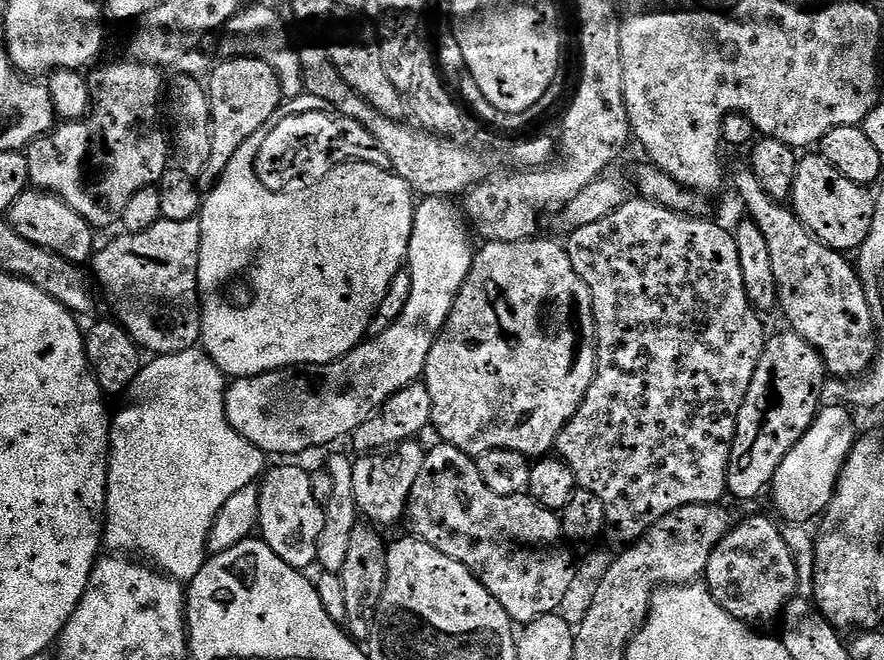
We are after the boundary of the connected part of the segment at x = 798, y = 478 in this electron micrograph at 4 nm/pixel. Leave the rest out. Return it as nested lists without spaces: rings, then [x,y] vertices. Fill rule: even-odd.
[[[833,403],[827,407],[817,411],[806,434],[785,454],[772,476],[772,504],[788,520],[808,520],[827,509],[840,465],[858,438],[858,431],[848,417],[849,409]]]

